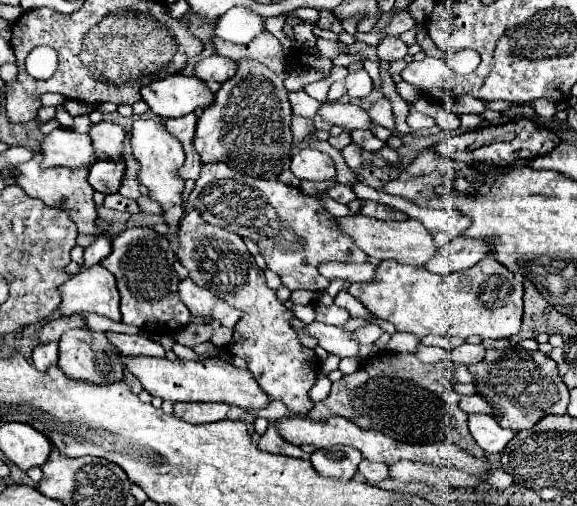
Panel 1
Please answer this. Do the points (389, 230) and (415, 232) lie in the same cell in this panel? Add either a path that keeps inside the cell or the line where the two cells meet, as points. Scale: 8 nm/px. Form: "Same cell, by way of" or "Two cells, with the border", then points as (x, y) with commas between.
Same cell, by way of (401, 234)

